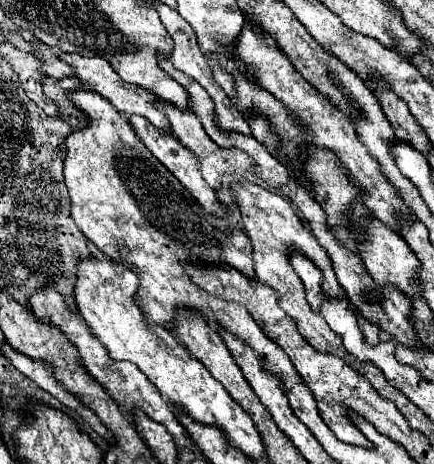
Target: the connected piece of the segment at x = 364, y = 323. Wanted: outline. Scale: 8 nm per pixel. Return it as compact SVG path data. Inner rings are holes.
M359 316L359 324L361 324L361 330L363 330L363 334L365 334L365 338L369 340L369 342L377 342L379 340L379 328L375 326L375 324L371 324L369 320L365 320L363 316Z

